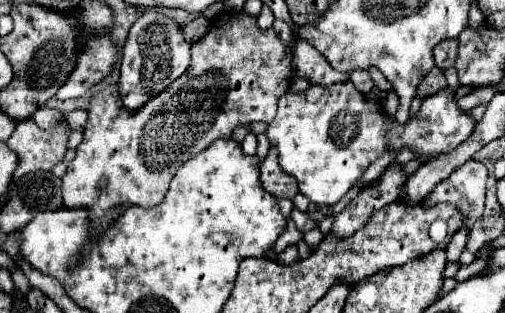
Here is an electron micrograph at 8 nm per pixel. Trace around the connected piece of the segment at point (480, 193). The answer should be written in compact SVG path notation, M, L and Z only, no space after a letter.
M470 159L466 161L462 167L458 167L454 173L450 173L450 177L446 177L444 181L440 181L432 193L428 193L428 197L422 201L422 207L434 207L434 205L440 205L440 203L446 203L446 205L452 205L454 209L458 209L462 215L464 215L464 223L462 223L462 229L458 233L454 233L454 237L450 239L448 243L448 261L458 261L460 259L460 253L462 249L466 247L466 241L468 241L468 235L470 235L470 229L472 225L482 217L484 213L484 191L486 191L486 177L488 177L488 169L484 163L476 161L476 159Z

